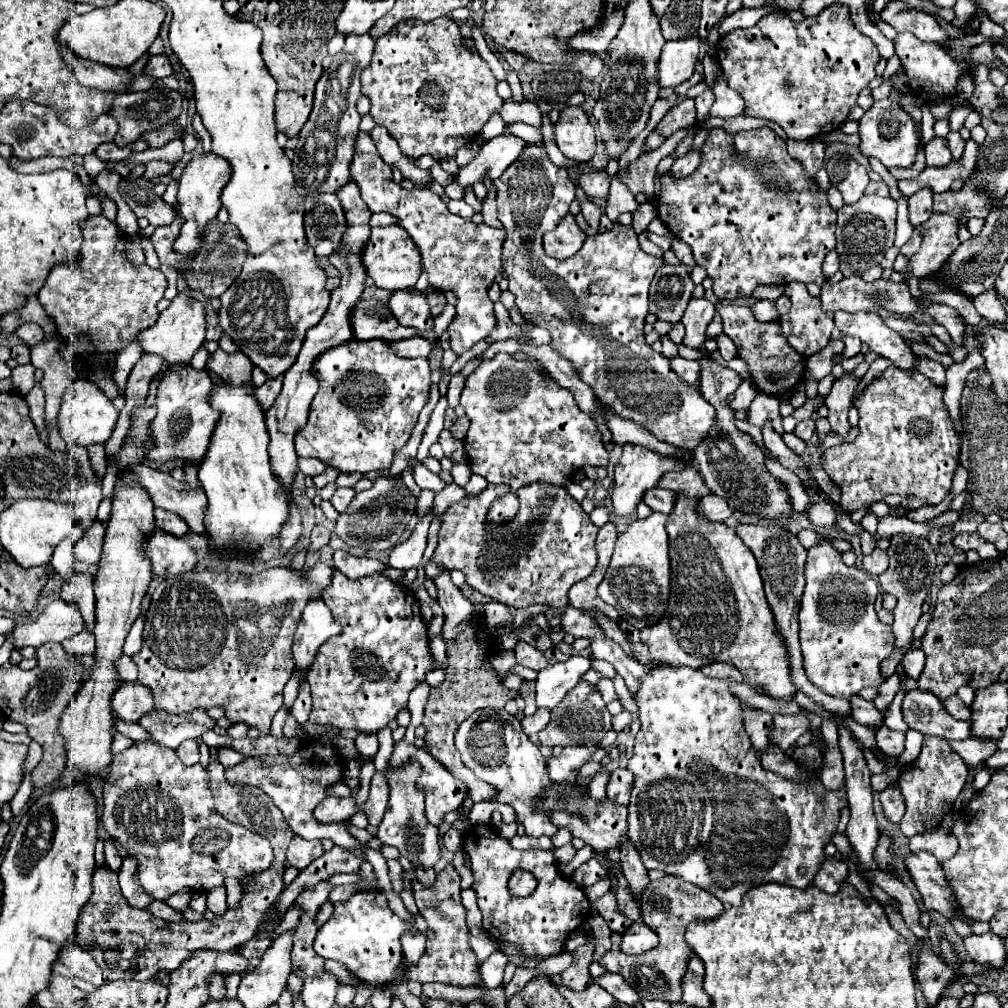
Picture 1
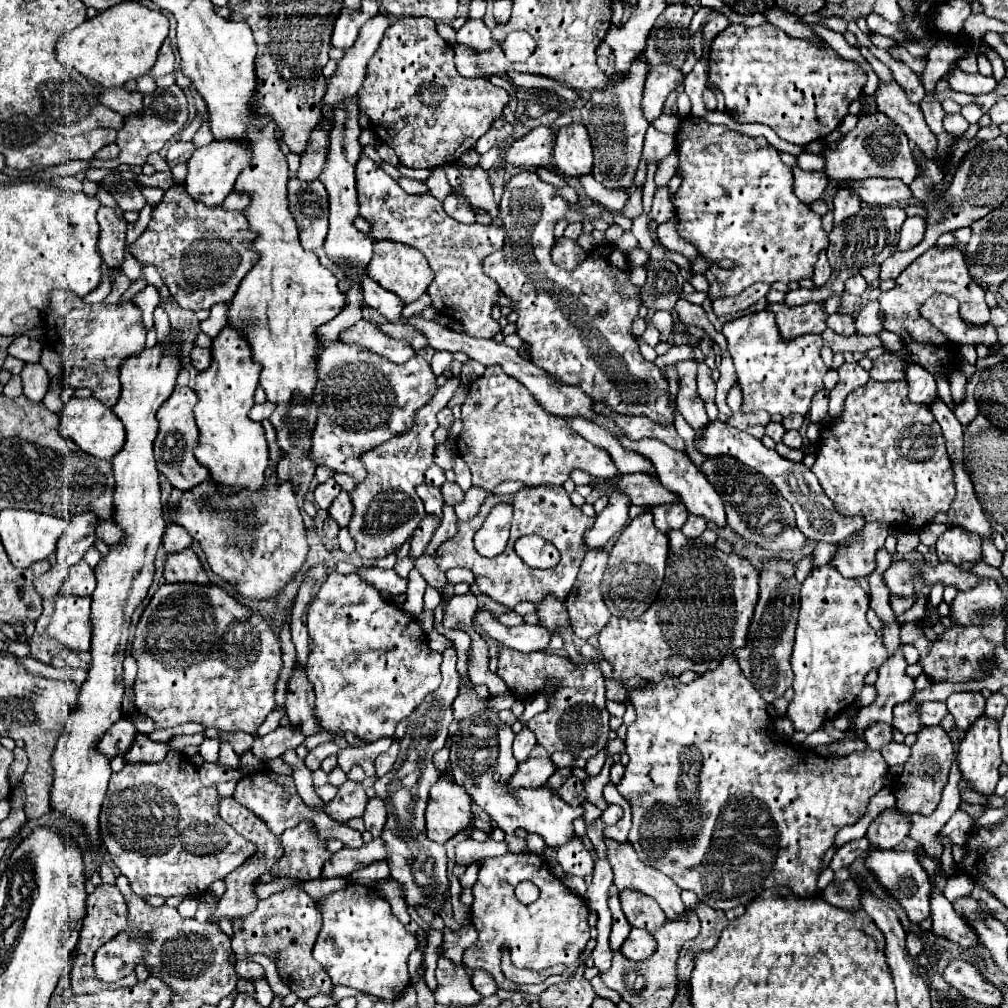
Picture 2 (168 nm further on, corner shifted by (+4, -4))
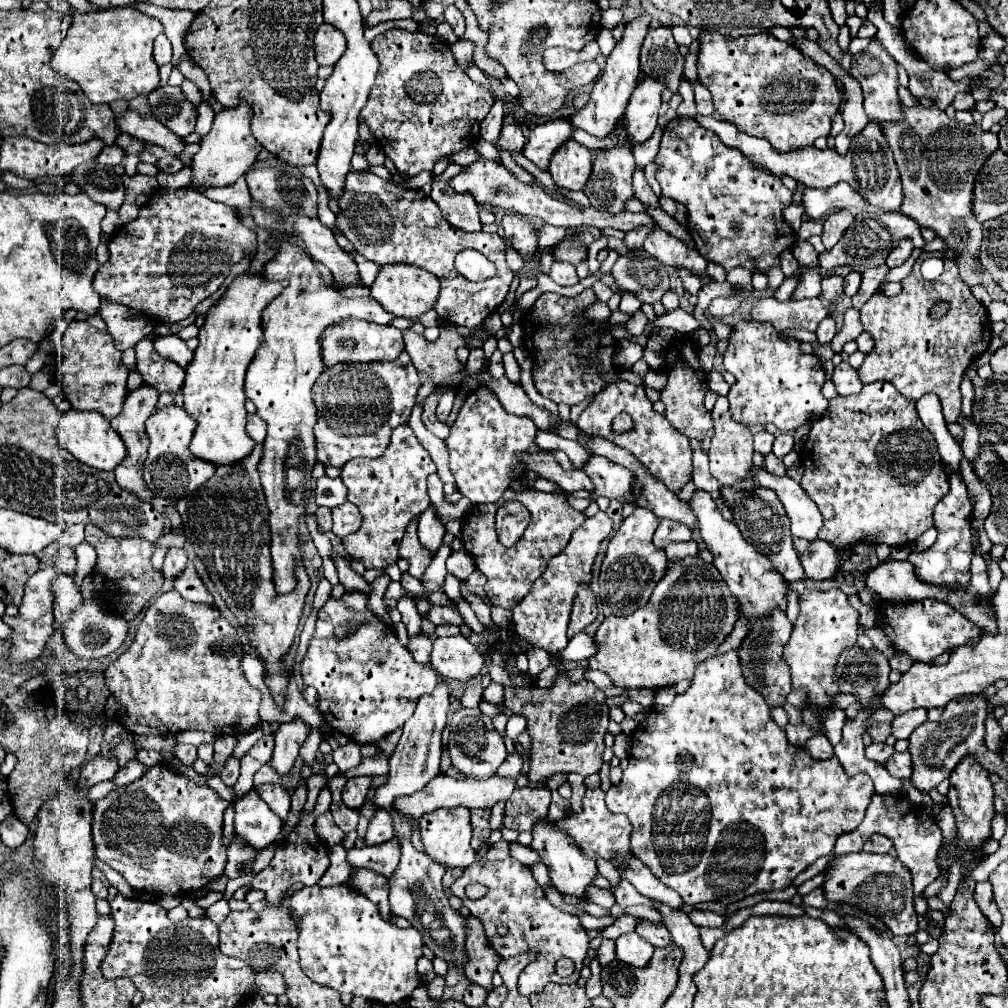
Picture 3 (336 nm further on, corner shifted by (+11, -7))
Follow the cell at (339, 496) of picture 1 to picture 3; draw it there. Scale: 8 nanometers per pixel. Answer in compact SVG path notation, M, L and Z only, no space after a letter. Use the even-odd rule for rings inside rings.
M345 502L341 506L335 506L331 512L333 512L333 534L337 538L347 536L361 526L359 510L349 502Z

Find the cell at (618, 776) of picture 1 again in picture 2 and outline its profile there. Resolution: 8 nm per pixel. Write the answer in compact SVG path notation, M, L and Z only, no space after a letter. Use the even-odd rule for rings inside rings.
M608 805L604 811L602 811L602 821L604 821L604 825L608 827L608 825L614 825L616 821L620 821L620 817L622 817L622 807L618 807L618 805Z

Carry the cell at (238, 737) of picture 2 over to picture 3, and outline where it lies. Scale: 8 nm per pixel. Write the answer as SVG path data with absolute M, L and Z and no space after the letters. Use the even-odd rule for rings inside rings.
M229 758L223 772L221 772L221 780L227 784L227 786L233 786L237 782L237 776L239 776L239 760L237 758Z

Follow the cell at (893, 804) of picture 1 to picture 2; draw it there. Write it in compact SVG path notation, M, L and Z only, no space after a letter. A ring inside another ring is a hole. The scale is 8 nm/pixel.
M896 809L882 811L874 823L870 823L866 837L876 849L894 849L910 831L910 819Z

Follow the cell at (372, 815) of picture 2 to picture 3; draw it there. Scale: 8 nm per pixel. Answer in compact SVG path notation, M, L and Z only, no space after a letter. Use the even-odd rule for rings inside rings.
M377 810L369 822L365 842L373 846L373 844L383 844L391 838L393 838L393 820L389 820L389 814L385 810Z

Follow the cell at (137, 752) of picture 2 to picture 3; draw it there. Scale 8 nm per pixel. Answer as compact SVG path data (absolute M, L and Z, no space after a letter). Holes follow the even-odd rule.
M135 758L135 760L129 760L125 766L119 768L119 772L115 774L113 782L115 782L115 786L125 786L125 784L141 778L145 772L147 772L147 766L141 764L141 762Z

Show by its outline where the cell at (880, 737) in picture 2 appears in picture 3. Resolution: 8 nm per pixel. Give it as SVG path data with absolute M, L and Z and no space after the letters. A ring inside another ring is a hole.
M873 742L869 748L865 748L865 756L867 756L869 760L879 762L879 764L883 764L883 762L889 758L889 754L893 754L893 752L895 752L895 750L893 750L891 746L887 746L885 742L883 742L883 744Z

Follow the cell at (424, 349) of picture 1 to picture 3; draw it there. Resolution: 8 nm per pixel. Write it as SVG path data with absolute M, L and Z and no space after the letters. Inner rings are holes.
M341 320L339 324L329 326L321 334L323 346L323 364L331 366L337 362L385 362L395 360L403 352L401 330L383 324L369 324L363 320Z

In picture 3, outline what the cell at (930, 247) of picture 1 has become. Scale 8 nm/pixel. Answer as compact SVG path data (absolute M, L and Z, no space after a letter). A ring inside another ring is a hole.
M917 258L913 270L901 280L903 290L887 298L873 294L861 308L861 322L865 332L875 338L875 348L865 356L859 368L863 384L887 380L905 398L919 400L925 392L939 396L947 422L957 422L961 416L961 392L959 384L963 372L971 360L987 350L991 340L991 320L985 306L975 300L969 286L959 278L955 260L945 260L945 270L937 280L925 280L919 272L923 258ZM935 300L949 302L949 312L941 320L929 316L929 308Z

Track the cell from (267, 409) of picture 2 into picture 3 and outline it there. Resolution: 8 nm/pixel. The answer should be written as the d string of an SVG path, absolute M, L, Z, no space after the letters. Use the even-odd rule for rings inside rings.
M249 414L249 416L247 416L247 434L249 434L255 442L263 442L263 440L265 440L265 430L267 430L265 420L261 420L257 414Z

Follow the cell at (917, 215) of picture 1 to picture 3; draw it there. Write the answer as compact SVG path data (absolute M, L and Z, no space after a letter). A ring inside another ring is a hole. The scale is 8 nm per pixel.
M907 238L907 240L901 240L897 248L893 248L893 252L887 256L887 264L889 268L895 268L895 266L901 266L913 252L913 242Z

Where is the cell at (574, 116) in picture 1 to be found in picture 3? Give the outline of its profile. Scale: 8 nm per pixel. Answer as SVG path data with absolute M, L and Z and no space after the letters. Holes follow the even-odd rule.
M567 140L553 152L549 172L557 186L567 190L581 190L591 174L593 154L583 144L575 140Z

